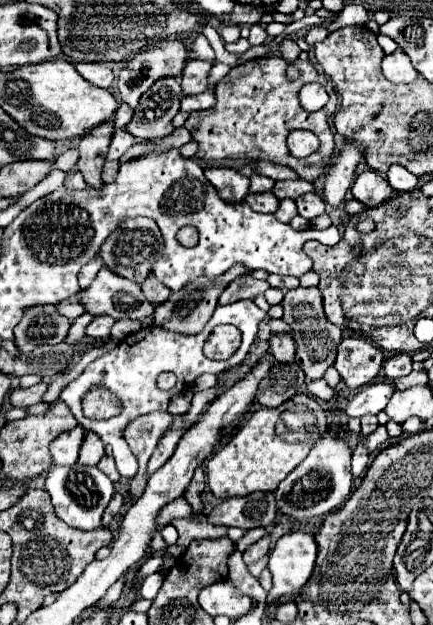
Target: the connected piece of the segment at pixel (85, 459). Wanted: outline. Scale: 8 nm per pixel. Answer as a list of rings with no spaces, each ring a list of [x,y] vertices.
[[[86,431],[86,437],[84,437],[82,447],[80,447],[78,463],[80,465],[98,465],[98,461],[102,457],[104,457],[104,443],[102,443],[102,439],[96,433]]]

